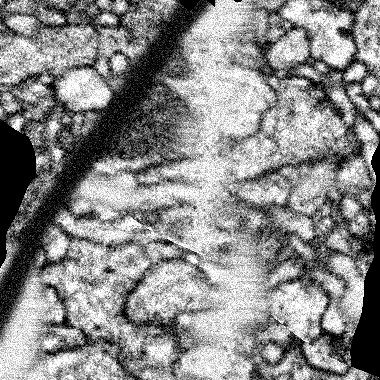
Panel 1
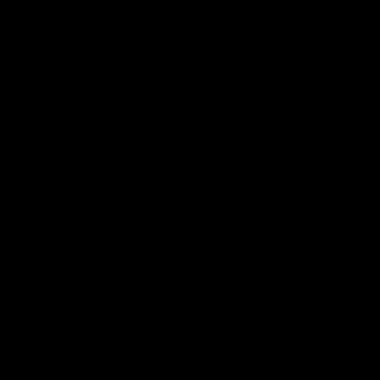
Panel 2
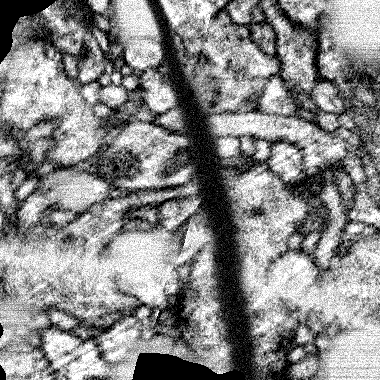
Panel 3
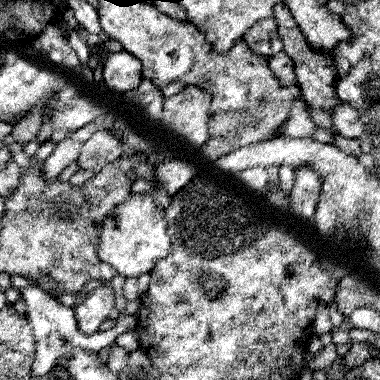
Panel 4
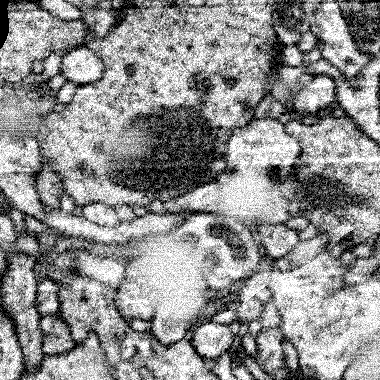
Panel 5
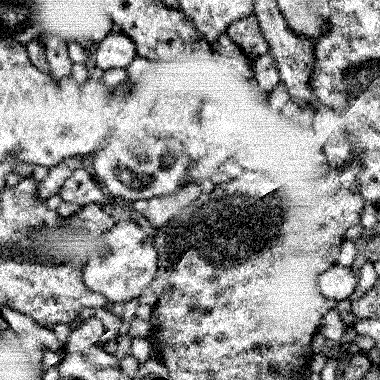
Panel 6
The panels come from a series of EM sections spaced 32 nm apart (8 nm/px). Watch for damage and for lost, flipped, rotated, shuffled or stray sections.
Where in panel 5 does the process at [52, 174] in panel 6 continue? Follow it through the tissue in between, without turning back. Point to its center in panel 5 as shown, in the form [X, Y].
[305, 250]

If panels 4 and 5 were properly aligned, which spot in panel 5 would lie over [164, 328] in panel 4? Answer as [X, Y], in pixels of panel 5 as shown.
[256, 58]

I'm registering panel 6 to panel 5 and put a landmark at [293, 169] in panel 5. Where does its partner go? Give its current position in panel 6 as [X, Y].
[85, 260]

